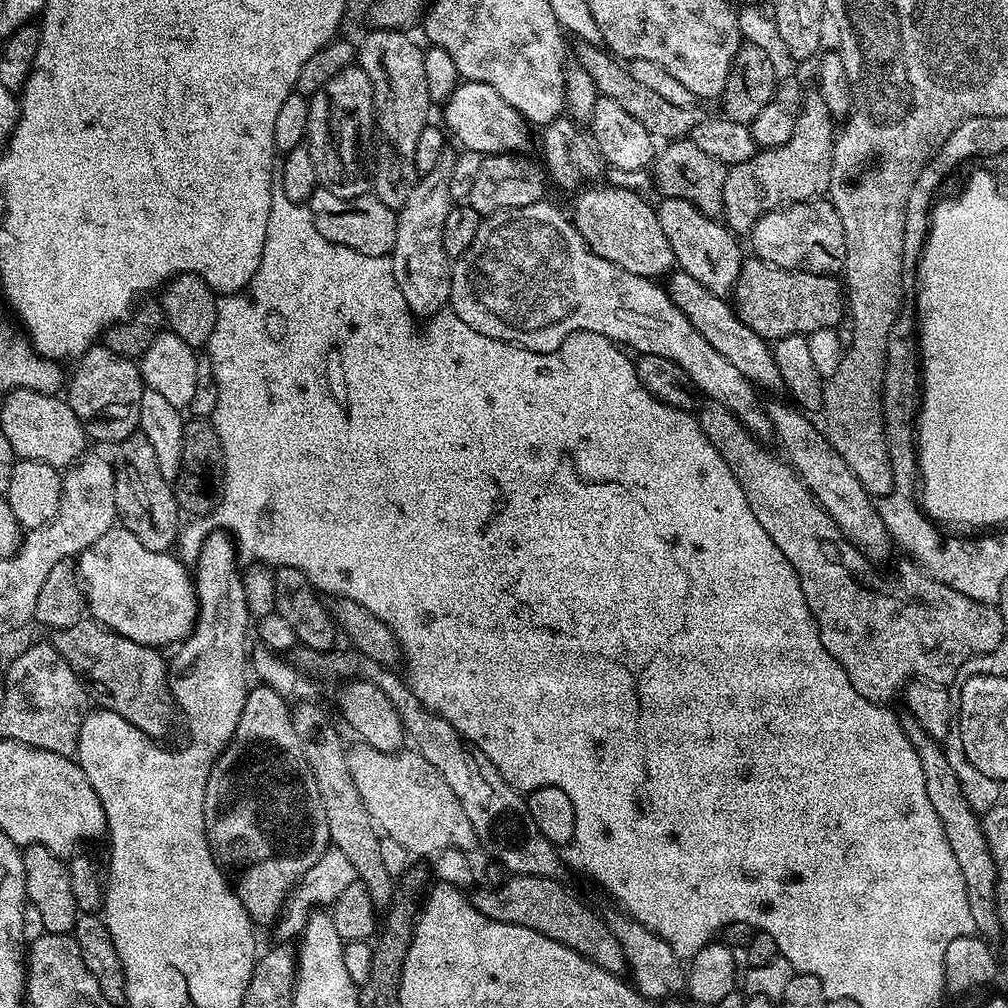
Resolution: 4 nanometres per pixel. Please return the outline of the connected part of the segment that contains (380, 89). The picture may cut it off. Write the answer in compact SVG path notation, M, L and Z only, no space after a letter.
M377 28L367 33L369 36L358 44L358 66L370 78L374 116L378 121L378 132L388 139L392 152L396 155L396 164L392 164L374 180L374 194L386 206L394 210L406 206L410 190L414 190L418 173L414 166L414 149L418 143L418 134L430 122L428 107L433 103L426 90L426 70L422 66L425 49L419 48L411 40L409 33L394 28Z

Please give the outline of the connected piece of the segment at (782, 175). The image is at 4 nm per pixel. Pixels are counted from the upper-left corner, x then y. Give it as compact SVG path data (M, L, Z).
M809 95L796 116L794 134L790 134L790 142L777 148L757 151L756 155L751 156L746 162L731 165L726 174L726 186L722 190L723 223L733 233L741 234L740 232L744 232L744 234L748 234L751 233L757 218L766 212L773 212L775 208L787 206L793 202L823 197L828 190L830 170L832 169L832 145L834 143L832 124L834 124L834 117L826 110L819 95Z

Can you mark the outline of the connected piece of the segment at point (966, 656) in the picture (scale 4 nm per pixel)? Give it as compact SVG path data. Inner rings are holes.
M708 400L698 411L698 419L710 446L722 454L734 478L738 478L738 486L742 486L742 494L746 494L754 518L758 518L762 530L770 534L774 546L778 546L790 566L794 566L806 606L822 638L822 646L826 646L828 653L846 670L854 690L862 694L862 698L881 706L891 705L891 700L903 693L913 677L947 685L956 679L958 670L966 661L992 652L1006 638L1006 620L1000 615L999 607L958 594L958 590L938 582L911 562L898 565L896 577L880 577L872 569L875 568L873 561L842 534L787 459L776 457L768 448L760 448L761 441L746 431L726 406Z

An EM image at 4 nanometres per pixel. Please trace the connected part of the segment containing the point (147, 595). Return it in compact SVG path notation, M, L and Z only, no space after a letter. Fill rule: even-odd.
M115 526L84 549L77 557L76 565L77 579L81 584L89 617L123 637L140 645L163 648L162 646L183 643L195 628L199 619L198 594L193 577L186 570L187 565L177 555L169 551L146 550L134 534L122 526Z

